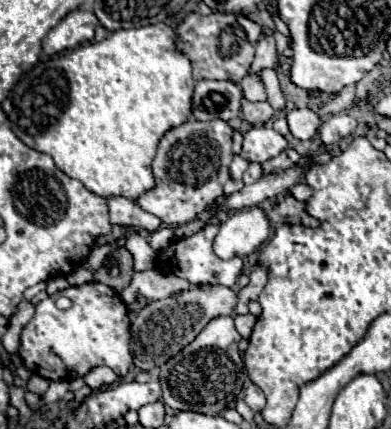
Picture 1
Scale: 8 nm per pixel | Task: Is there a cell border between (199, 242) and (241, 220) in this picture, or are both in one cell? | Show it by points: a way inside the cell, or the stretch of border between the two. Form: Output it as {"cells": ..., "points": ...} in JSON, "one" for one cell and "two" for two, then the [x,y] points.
{"cells":"two","points":[[219,223],[220,230],[213,244],[214,253],[220,259],[243,258]]}

